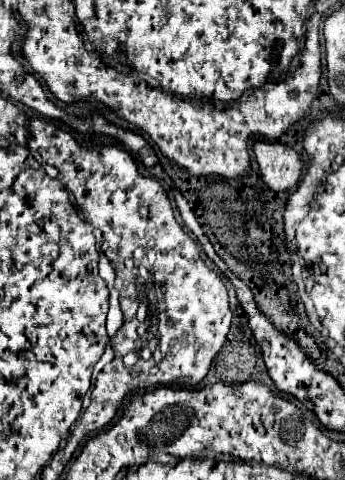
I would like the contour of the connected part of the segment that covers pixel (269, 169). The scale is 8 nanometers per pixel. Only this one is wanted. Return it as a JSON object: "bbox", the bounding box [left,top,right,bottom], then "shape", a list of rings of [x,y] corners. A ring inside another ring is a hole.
{"bbox":[253,140,303,192],"shape":[[[259,140],[253,146],[255,158],[259,162],[263,182],[279,192],[279,190],[293,190],[303,174],[303,162],[295,148],[280,143]]]}

